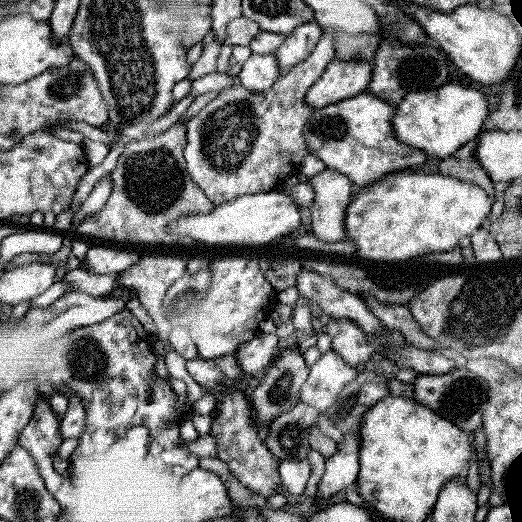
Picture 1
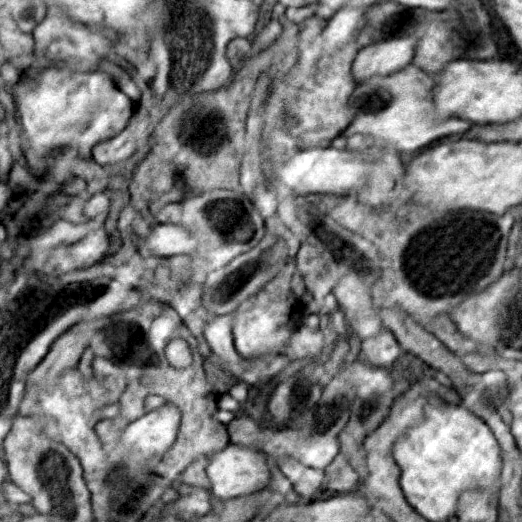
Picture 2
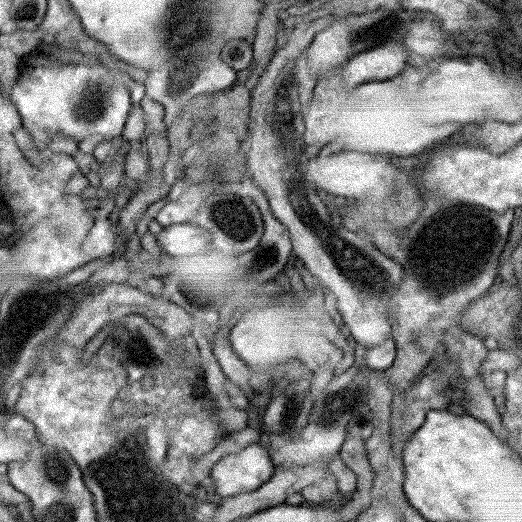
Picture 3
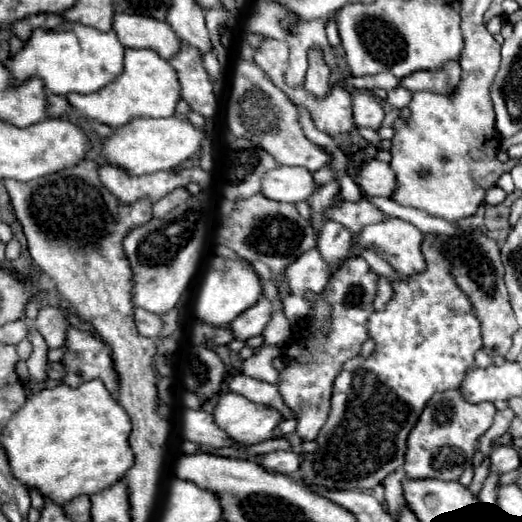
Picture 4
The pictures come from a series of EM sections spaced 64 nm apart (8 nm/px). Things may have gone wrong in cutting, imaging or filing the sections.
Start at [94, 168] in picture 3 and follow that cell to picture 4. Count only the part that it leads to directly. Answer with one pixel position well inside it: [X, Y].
[399, 98]

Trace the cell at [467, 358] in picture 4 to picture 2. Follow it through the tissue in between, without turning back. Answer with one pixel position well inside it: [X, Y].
[70, 408]

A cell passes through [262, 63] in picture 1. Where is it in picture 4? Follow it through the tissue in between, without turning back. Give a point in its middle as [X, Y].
[211, 66]

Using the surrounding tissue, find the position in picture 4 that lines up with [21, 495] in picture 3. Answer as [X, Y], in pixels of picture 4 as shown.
[483, 434]

